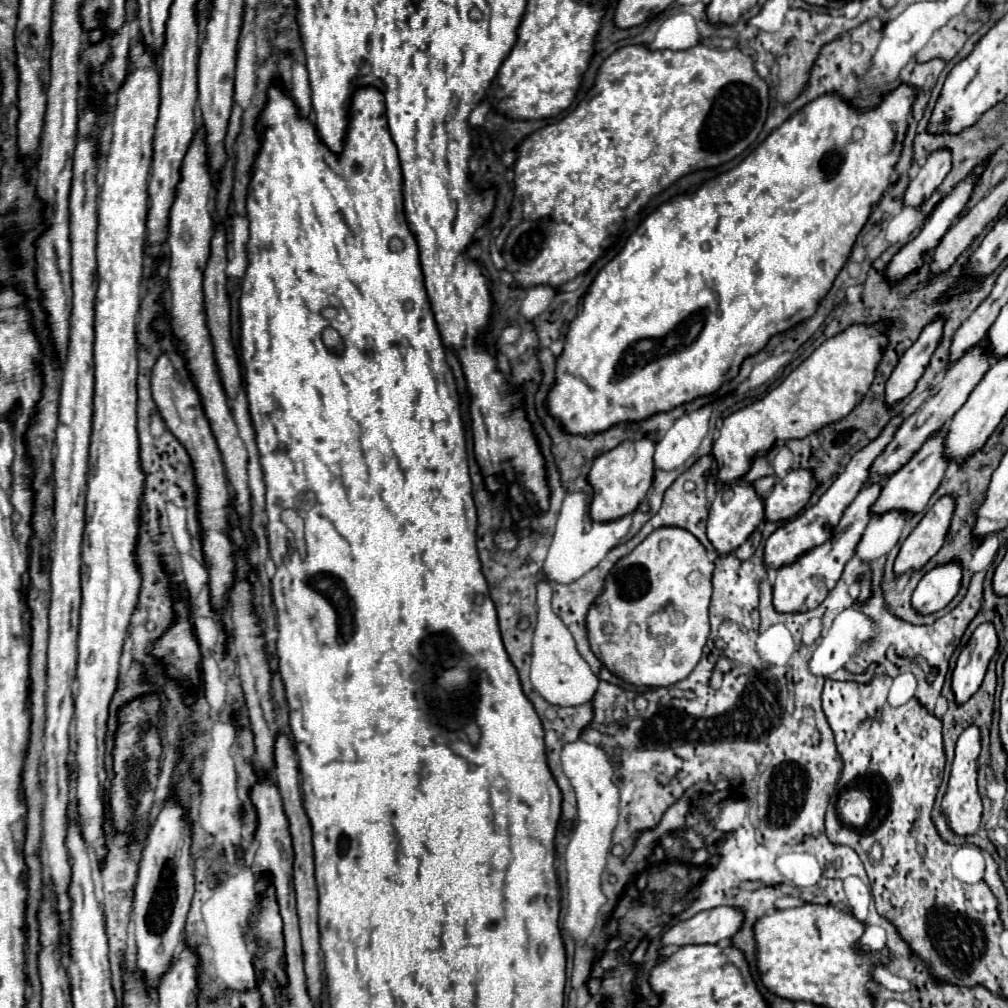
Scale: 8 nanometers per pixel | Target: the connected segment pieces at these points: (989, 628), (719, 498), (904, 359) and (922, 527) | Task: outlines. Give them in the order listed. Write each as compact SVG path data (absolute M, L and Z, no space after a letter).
M982 623L972 633L968 645L956 661L952 673L952 691L958 703L968 701L982 685L988 663L998 651L998 633L994 623Z
M736 481L736 483L724 485L716 493L716 499L714 499L712 509L710 509L710 517L708 517L708 539L716 547L716 551L720 555L730 553L730 551L734 551L736 547L740 547L750 537L750 533L758 527L758 523L762 519L764 519L764 501L756 493L756 489L754 489L752 483Z
M938 317L932 323L928 323L924 327L924 331L920 333L918 341L910 347L910 351L906 351L900 357L896 369L892 371L892 375L886 383L888 405L894 405L896 401L900 401L908 393L912 393L916 381L922 377L932 353L936 351L938 343L942 339L944 323L946 323L946 317Z
M952 495L940 497L930 507L930 511L922 517L922 521L916 525L916 529L908 535L908 539L900 547L900 553L894 563L894 571L898 575L910 569L914 571L920 569L932 555L938 553L948 535L954 509L956 501Z

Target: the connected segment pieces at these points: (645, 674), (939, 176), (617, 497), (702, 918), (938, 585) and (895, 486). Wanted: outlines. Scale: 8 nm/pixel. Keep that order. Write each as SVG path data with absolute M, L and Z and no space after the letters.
M660 527L652 531L634 551L620 559L606 577L604 593L588 611L586 627L594 655L622 681L638 687L670 687L690 675L702 657L710 633L708 605L712 595L714 563L708 551L680 527Z
M942 147L934 151L926 165L920 169L920 173L910 181L906 195L904 195L904 205L920 205L924 203L944 181L944 177L952 169L952 153L948 147Z
M634 439L624 441L618 447L602 453L588 475L588 481L594 487L594 499L590 503L590 515L594 521L612 521L632 513L640 501L646 497L652 479L654 479L654 455L656 443L652 439Z
M716 907L710 911L702 911L666 931L662 937L662 945L714 945L724 939L732 939L742 929L744 921L746 915L740 907Z
M948 561L930 569L912 595L912 607L918 613L934 613L944 609L960 591L962 563Z
M944 429L930 435L928 441L912 455L912 459L902 469L898 469L890 477L886 477L886 481L882 483L882 493L880 493L878 501L872 505L872 513L886 513L890 509L900 509L900 511L906 511L908 515L914 515L914 513L922 511L928 505L932 493L938 489L938 485L950 465L948 457L944 455L944 445L946 445Z

